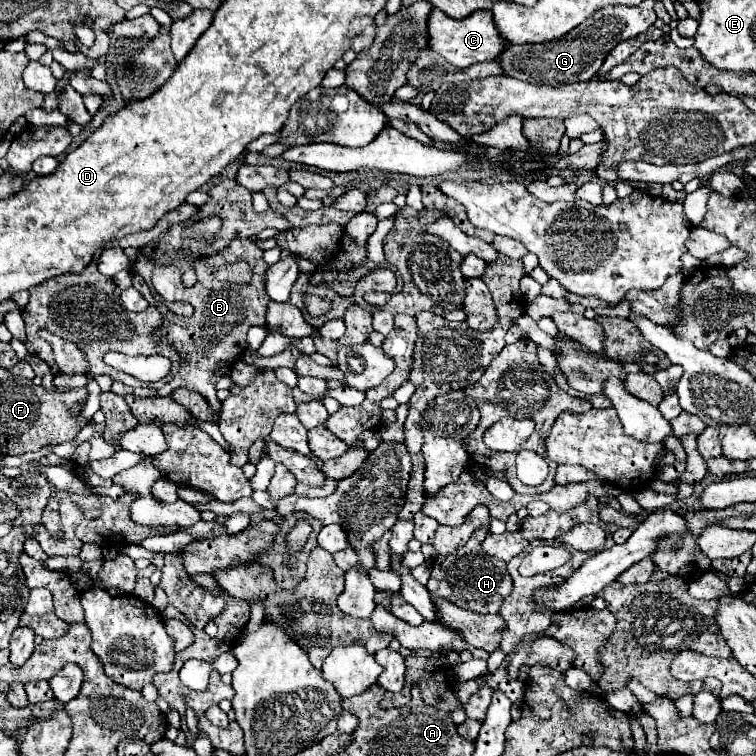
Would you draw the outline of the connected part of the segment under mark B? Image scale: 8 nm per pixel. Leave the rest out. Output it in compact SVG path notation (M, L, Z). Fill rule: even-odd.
M237 238L233 240L225 250L221 250L215 256L209 256L205 260L195 262L197 268L197 284L191 288L191 304L195 308L195 314L191 318L181 318L177 314L163 314L163 338L173 346L177 346L177 352L183 354L181 370L173 380L158 390L147 387L135 387L124 385L122 382L113 381L111 391L119 396L133 394L137 397L168 396L176 388L191 388L207 398L211 408L219 414L221 402L215 396L215 382L219 376L215 374L215 368L223 362L233 362L235 356L243 354L247 350L247 330L257 324L265 326L265 314L267 314L267 302L269 296L265 292L265 270L267 262L263 260L263 250L257 246L253 238ZM233 262L247 262L251 264L251 282L247 284L233 284L227 280L217 280L215 270L219 270L223 264ZM171 334L171 336L169 336Z

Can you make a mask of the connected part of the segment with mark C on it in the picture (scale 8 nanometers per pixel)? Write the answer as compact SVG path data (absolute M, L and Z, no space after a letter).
M437 8L431 10L427 20L427 44L429 50L441 54L447 62L451 62L457 68L467 68L471 64L493 60L507 46L507 42L499 36L493 24L493 16L489 10L477 10L463 20L453 20Z

